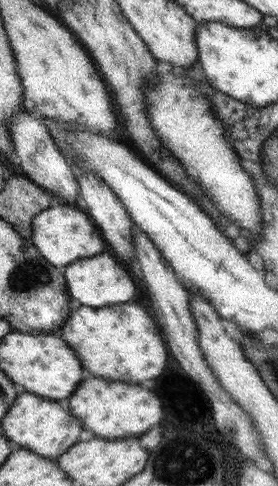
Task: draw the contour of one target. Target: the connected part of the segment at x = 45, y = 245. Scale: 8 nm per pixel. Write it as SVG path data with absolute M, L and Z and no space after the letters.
M56 201L47 210L39 213L33 220L33 234L31 242L38 247L39 254L43 255L53 266L67 266L83 258L100 255L107 250L107 243L101 235L97 224L87 218L77 206L67 205Z

